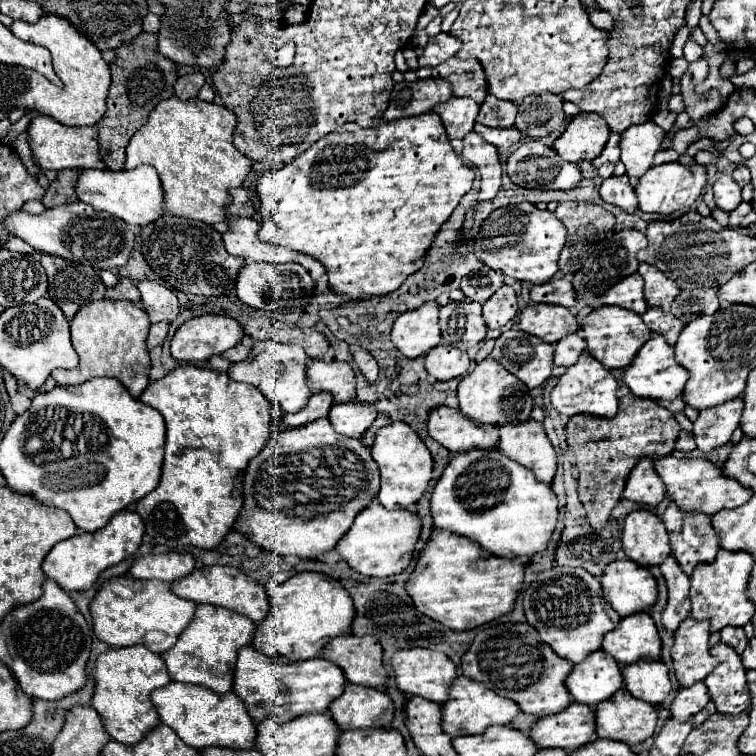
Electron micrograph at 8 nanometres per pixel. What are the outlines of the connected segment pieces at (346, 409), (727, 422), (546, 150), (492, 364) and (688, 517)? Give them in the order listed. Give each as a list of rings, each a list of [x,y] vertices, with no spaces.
[[[348,401],[348,403],[334,403],[330,409],[330,423],[340,435],[348,437],[362,437],[362,433],[374,423],[378,411],[372,403],[362,401]]]
[[[736,397],[734,401],[726,401],[722,405],[716,405],[714,409],[700,411],[698,419],[694,421],[694,437],[700,451],[708,453],[714,447],[726,445],[738,427],[740,415],[744,409],[742,397]]]
[[[524,141],[508,157],[508,177],[518,187],[528,187],[528,189],[574,189],[580,183],[582,173],[576,163],[562,161],[554,149],[542,145],[540,141]]]
[[[484,359],[474,367],[472,373],[460,379],[458,383],[458,401],[460,411],[478,423],[490,423],[490,425],[504,425],[514,421],[526,421],[530,419],[530,411],[534,407],[528,387],[508,373],[502,365],[498,365],[494,359]]]
[[[670,501],[662,517],[672,551],[686,575],[692,575],[692,569],[702,561],[714,561],[720,545],[718,533],[710,525],[710,515],[706,513],[682,513],[674,501]]]

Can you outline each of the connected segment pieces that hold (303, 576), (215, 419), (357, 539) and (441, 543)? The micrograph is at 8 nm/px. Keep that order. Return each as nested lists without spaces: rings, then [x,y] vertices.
[[[304,571],[292,575],[286,583],[266,585],[270,597],[270,613],[258,623],[254,633],[254,649],[270,657],[288,657],[290,661],[318,657],[328,639],[340,637],[354,621],[354,601],[340,582],[320,573]]]
[[[194,365],[176,367],[166,377],[152,381],[140,401],[160,411],[166,421],[166,457],[160,485],[136,503],[136,513],[142,517],[146,533],[170,549],[180,545],[216,549],[242,511],[242,475],[246,465],[270,441],[270,401],[248,383],[236,383],[226,373]]]
[[[376,499],[358,513],[352,529],[338,541],[336,551],[340,557],[358,573],[370,575],[370,577],[392,577],[402,571],[412,561],[414,547],[420,537],[420,527],[422,521],[416,511],[410,509],[396,509],[388,511],[384,509]]]
[[[434,529],[420,561],[406,581],[406,591],[416,609],[448,629],[466,631],[508,615],[518,599],[524,579],[520,559],[502,559],[490,555],[474,541],[450,531]]]

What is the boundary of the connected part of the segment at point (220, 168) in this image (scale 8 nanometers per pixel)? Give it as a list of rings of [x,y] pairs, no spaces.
[[[170,97],[150,111],[146,125],[130,139],[126,147],[126,169],[152,165],[158,171],[164,189],[164,209],[168,213],[208,225],[226,221],[226,205],[230,203],[228,191],[242,187],[252,167],[252,161],[232,143],[234,127],[234,113],[222,105],[202,99],[180,101]]]

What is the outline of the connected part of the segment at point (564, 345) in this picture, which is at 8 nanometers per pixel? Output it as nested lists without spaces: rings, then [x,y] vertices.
[[[576,333],[564,337],[562,341],[554,343],[554,365],[562,365],[562,367],[574,365],[584,349],[586,349],[586,341]]]

